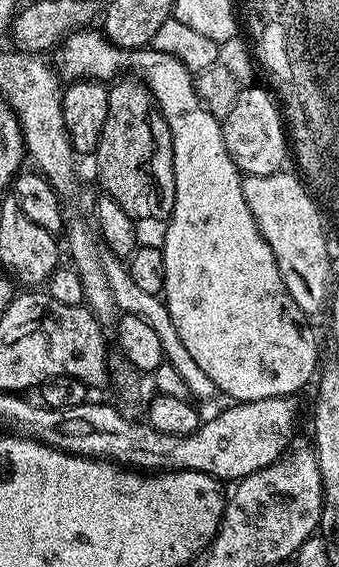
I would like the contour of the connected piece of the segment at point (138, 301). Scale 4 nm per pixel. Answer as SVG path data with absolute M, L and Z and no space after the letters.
M108 250L102 251L101 265L103 274L107 274L107 282L111 285L111 294L115 294L118 313L143 318L143 322L149 323L155 329L159 343L163 346L165 363L175 366L179 378L183 378L183 382L187 386L189 396L198 401L209 400L212 396L216 397L218 390L215 382L211 382L211 378L207 378L207 374L203 374L203 370L199 370L199 362L195 362L195 358L191 358L187 346L183 346L183 338L179 338L179 330L175 330L175 322L171 322L171 314L164 299L155 294L143 294L143 290L139 290L139 286L132 281L126 261L122 257L116 256L115 253Z

